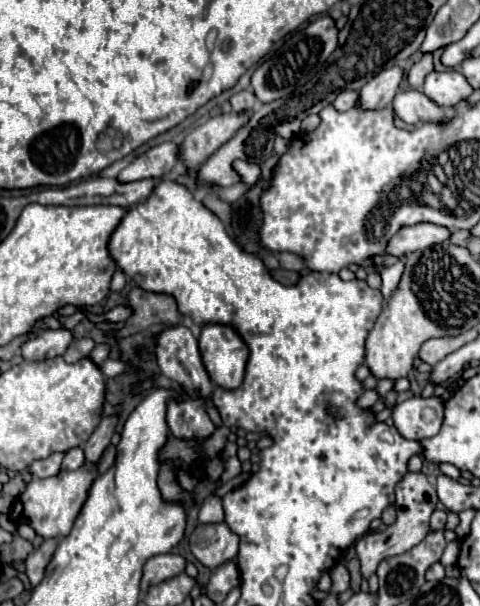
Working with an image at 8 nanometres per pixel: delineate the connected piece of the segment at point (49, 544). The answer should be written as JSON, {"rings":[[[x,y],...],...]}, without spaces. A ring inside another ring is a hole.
{"rings":[[[48,539],[26,559],[26,575],[28,575],[32,587],[36,587],[44,579],[46,567],[48,567],[56,547],[58,547],[58,541],[56,539]]]}

